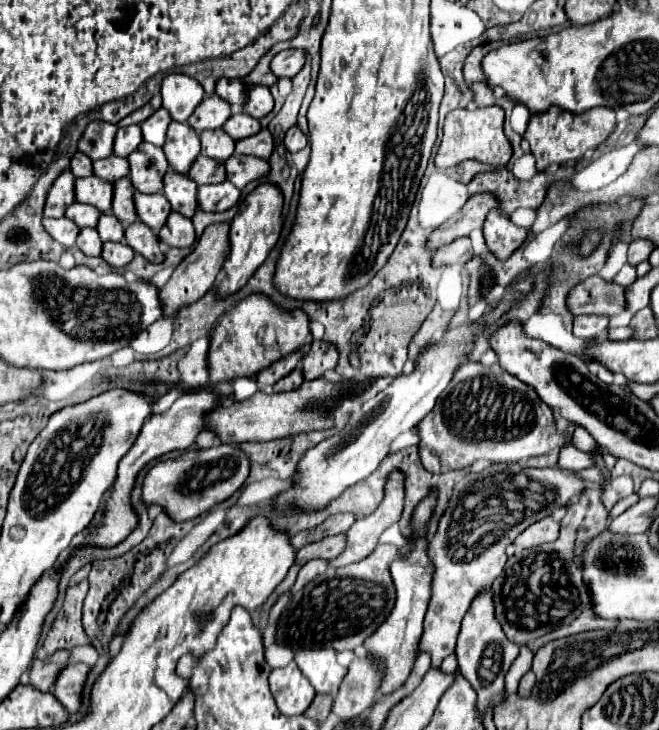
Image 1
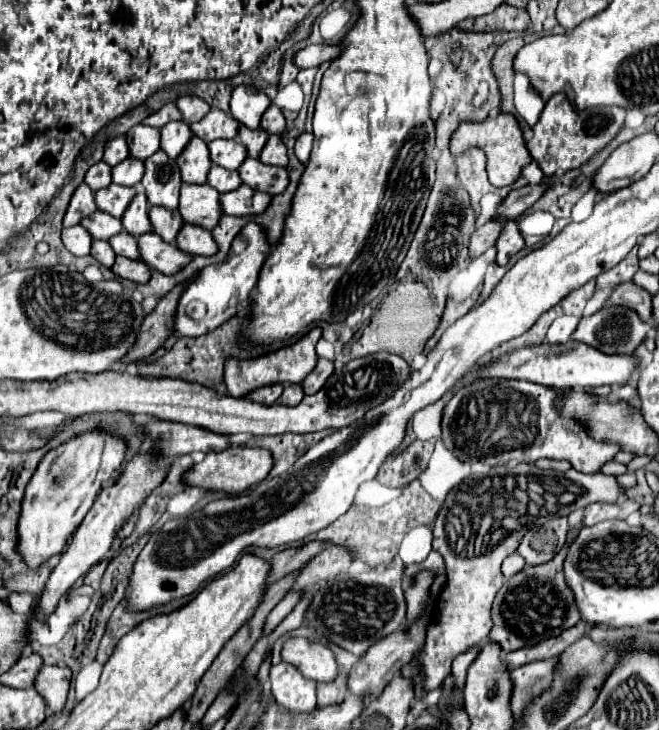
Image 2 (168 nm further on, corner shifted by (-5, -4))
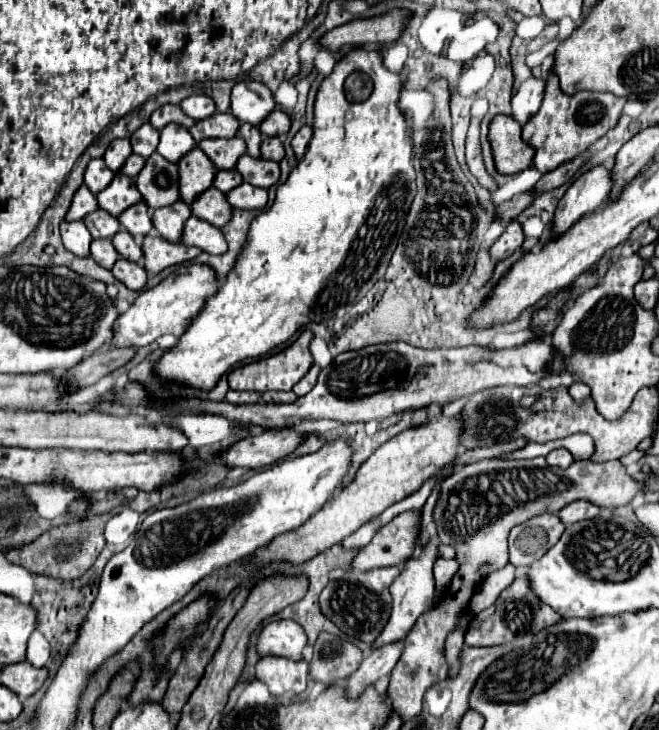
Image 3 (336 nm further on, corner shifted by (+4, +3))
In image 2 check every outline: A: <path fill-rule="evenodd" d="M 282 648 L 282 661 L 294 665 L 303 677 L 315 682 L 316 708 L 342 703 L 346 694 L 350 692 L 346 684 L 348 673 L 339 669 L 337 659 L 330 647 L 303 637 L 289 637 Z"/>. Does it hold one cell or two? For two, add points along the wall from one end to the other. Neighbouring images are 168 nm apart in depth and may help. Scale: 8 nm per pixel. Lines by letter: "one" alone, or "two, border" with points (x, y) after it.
A: two, border (339, 669), (335, 679), (331, 682), (316, 684)

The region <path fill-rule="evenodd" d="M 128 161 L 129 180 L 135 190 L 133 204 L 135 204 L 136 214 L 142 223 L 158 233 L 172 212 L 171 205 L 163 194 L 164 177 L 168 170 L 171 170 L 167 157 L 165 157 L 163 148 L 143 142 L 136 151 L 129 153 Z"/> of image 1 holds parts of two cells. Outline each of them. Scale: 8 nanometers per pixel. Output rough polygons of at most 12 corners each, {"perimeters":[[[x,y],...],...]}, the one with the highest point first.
{"perimeters":[[[143,142],[129,153],[135,192],[163,192],[171,170],[163,148]],[[135,192],[139,220],[157,233],[172,212],[163,192]]]}

